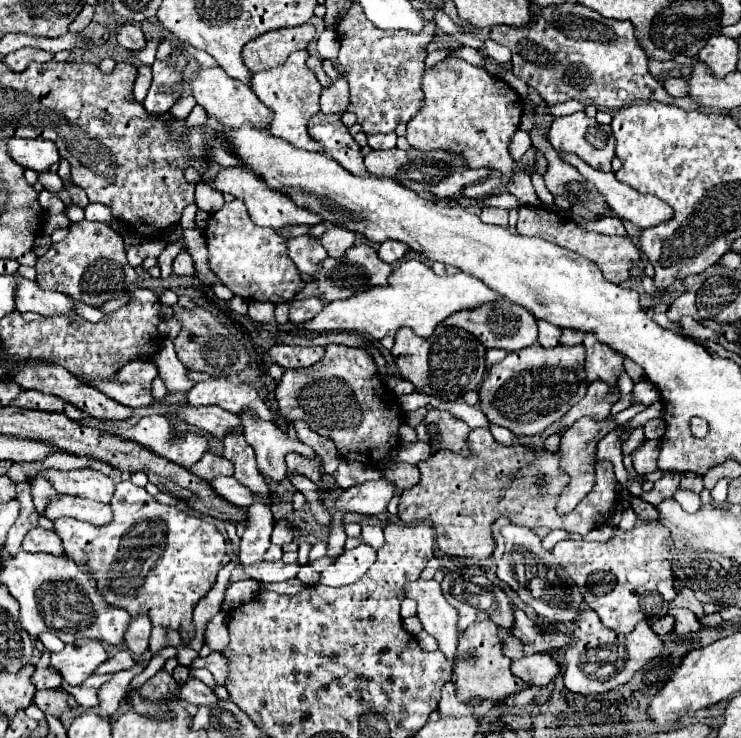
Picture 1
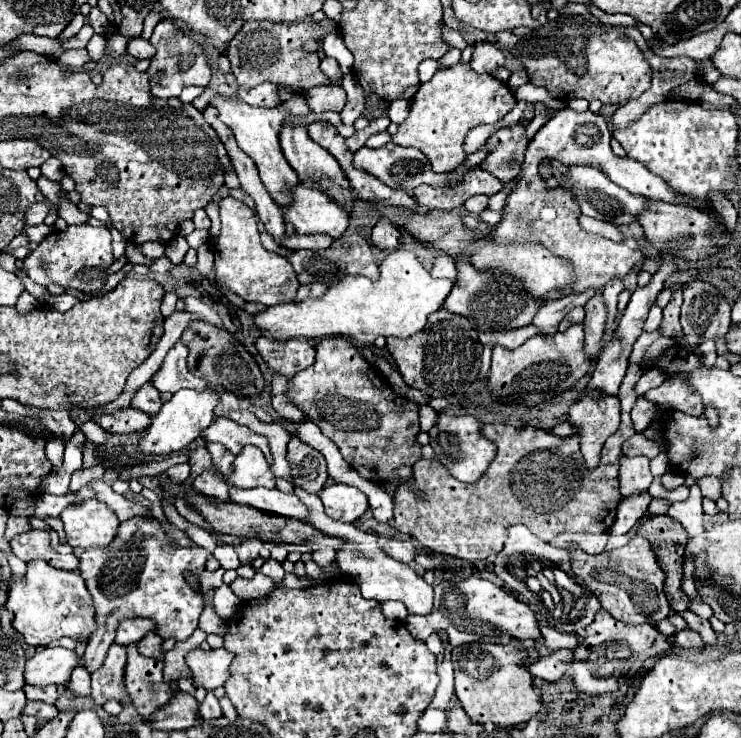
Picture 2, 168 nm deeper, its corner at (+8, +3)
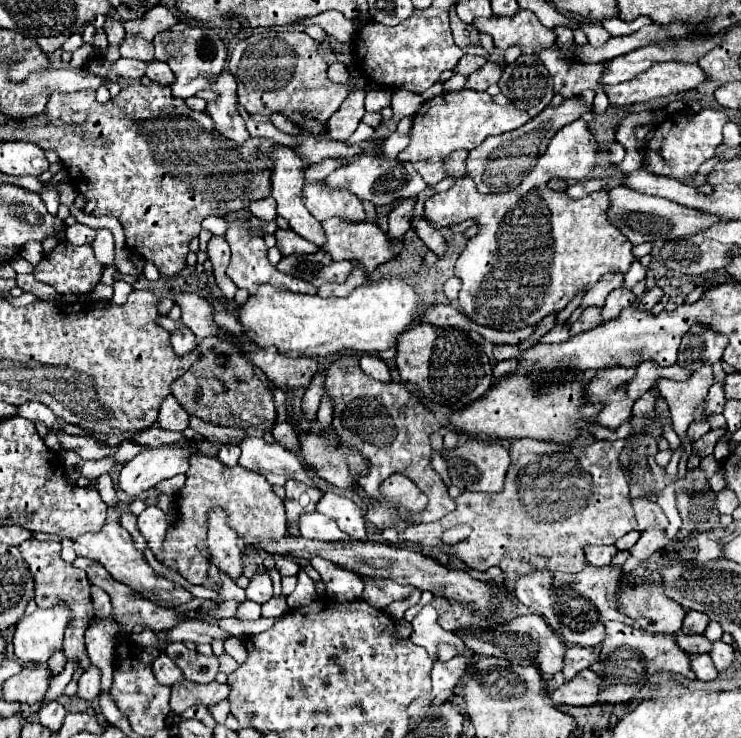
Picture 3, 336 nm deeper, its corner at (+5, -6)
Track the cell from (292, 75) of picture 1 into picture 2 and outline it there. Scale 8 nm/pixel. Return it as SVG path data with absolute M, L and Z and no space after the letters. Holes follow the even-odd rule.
M282 127L280 145L282 145L284 157L298 173L302 183L320 181L320 177L328 177L330 181L336 181L336 185L340 185L342 189L346 187L352 191L340 165L326 149L322 149L318 143L314 143L308 137L306 127Z

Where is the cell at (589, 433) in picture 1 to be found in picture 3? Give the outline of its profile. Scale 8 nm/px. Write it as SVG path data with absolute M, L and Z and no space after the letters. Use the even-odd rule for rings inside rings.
M615 366L615 370L601 370L587 386L585 402L587 404L603 404L601 412L593 418L595 424L605 426L609 430L617 430L623 422L629 420L633 402L627 398L623 384L633 378L633 368Z

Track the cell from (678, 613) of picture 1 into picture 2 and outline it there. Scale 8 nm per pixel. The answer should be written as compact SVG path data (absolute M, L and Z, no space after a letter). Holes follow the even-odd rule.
M684 629L684 631L676 633L674 637L676 637L676 645L682 647L682 649L702 649L704 647L700 635L692 629Z

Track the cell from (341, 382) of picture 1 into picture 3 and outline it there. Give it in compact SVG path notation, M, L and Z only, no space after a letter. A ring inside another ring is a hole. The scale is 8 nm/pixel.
M341 356L335 362L331 362L331 366L325 370L323 378L325 378L325 394L333 402L333 420L335 420L333 428L335 428L339 446L359 452L369 462L369 472L365 476L357 476L359 488L363 488L373 500L379 502L381 482L393 474L403 474L409 480L413 480L417 484L417 488L429 498L429 508L425 508L423 512L415 512L411 516L413 522L435 522L435 520L443 518L445 514L449 514L455 508L455 502L453 502L453 498L449 498L447 486L443 484L441 476L437 472L433 472L433 468L429 464L429 460L431 460L429 434L439 428L439 422L435 420L435 416L431 416L429 410L411 392L407 392L403 384L379 382L379 380L373 380L371 376L367 376L361 370L355 356Z

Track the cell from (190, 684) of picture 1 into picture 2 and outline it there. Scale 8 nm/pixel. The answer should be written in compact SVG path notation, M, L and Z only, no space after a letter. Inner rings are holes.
M208 693L204 703L200 705L200 717L204 719L216 719L216 717L222 717L222 707L218 703L218 699L214 697L214 693Z

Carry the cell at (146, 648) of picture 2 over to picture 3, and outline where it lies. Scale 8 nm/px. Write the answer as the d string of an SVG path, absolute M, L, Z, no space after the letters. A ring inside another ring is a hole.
M159 654L153 664L151 664L151 670L155 674L155 678L159 680L159 684L165 684L165 686L173 686L175 682L181 682L183 680L183 672L175 666L175 662L167 656L167 654Z

